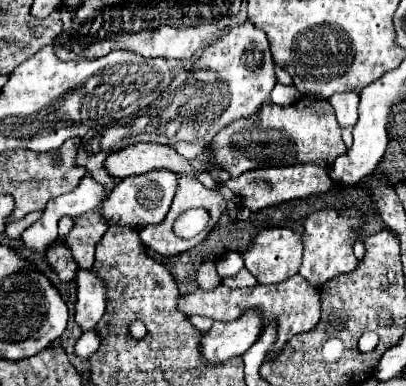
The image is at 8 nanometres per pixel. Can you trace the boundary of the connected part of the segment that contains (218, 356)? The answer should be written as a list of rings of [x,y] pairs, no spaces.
[[[247,310],[243,318],[235,322],[213,322],[203,334],[201,348],[209,362],[225,362],[233,356],[241,356],[261,332],[259,310]]]

